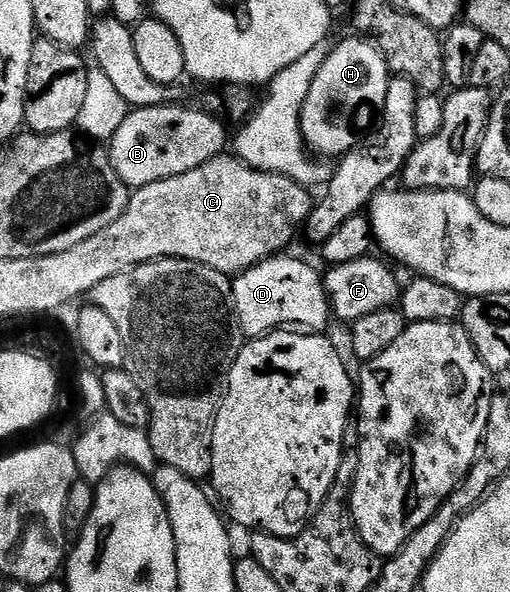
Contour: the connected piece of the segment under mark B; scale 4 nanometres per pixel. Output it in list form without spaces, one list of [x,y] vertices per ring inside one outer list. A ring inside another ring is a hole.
[[[171,104],[143,110],[131,109],[127,113],[124,124],[120,124],[120,128],[116,128],[114,137],[108,142],[110,163],[112,168],[116,168],[124,185],[137,188],[156,184],[160,180],[168,180],[172,176],[180,176],[184,172],[192,172],[192,168],[200,168],[200,164],[219,157],[225,151],[222,150],[225,146],[227,149],[228,134],[226,138],[225,124],[216,115],[209,114],[206,110],[197,110],[194,106],[186,105]]]

